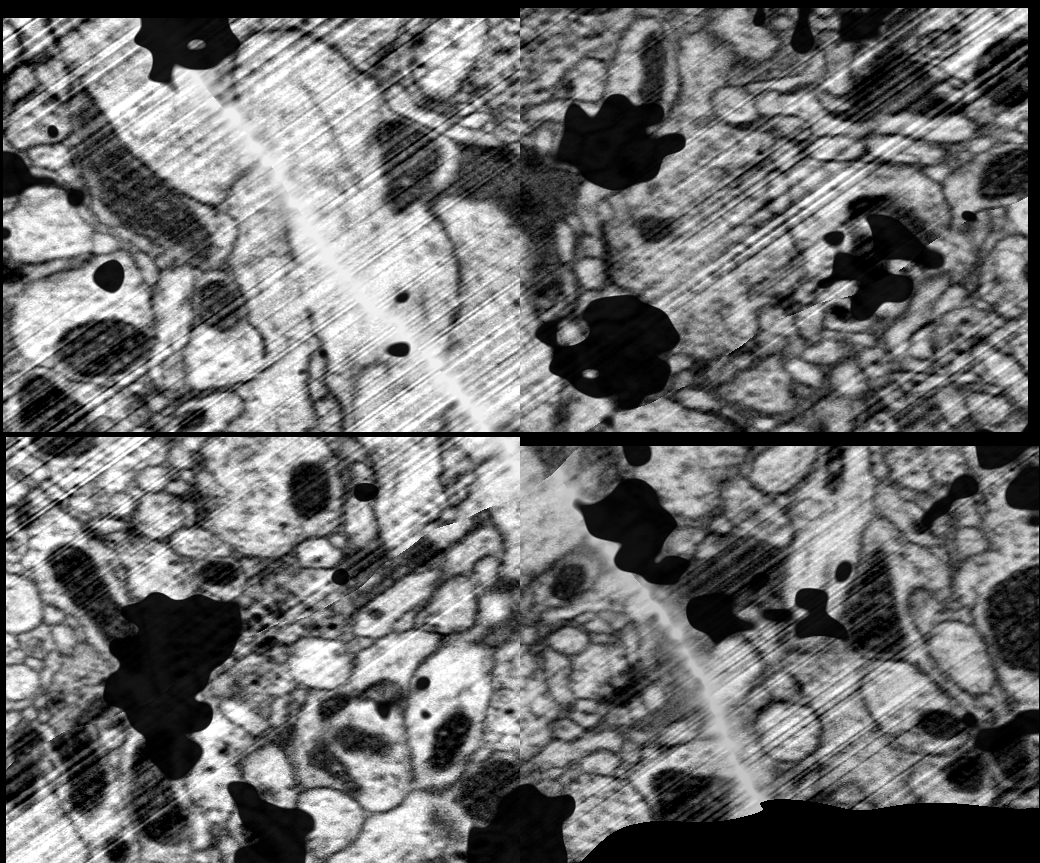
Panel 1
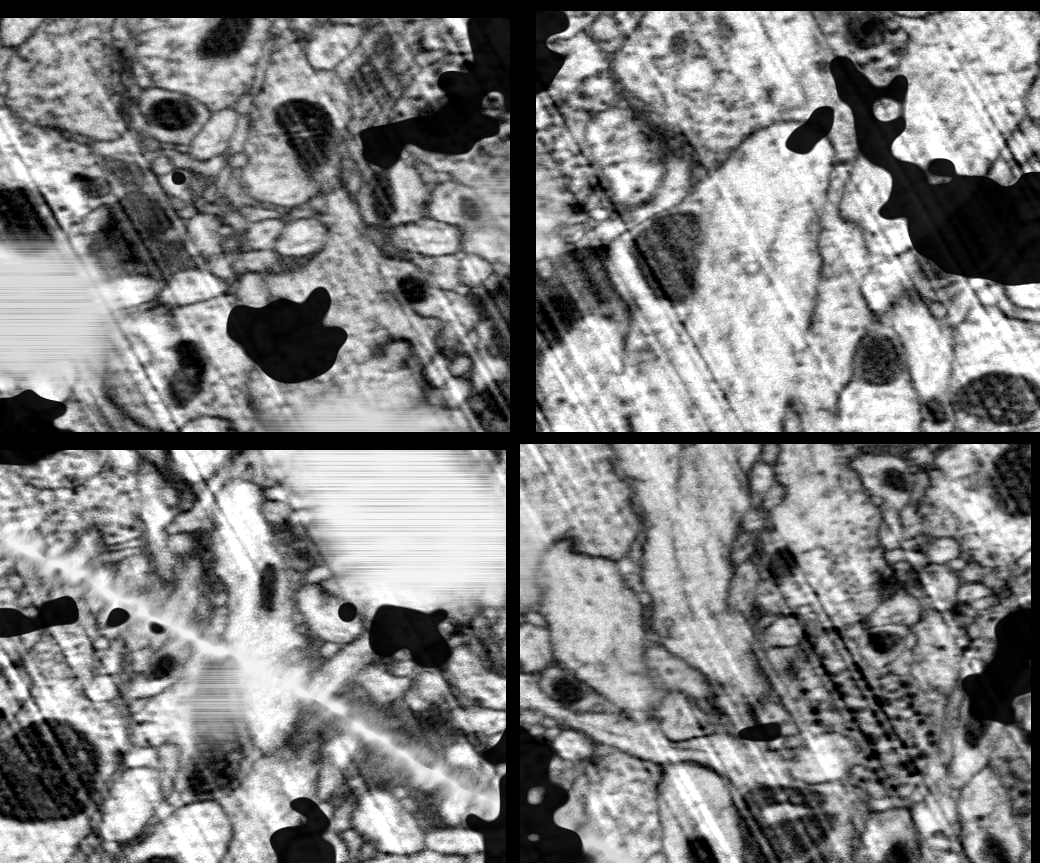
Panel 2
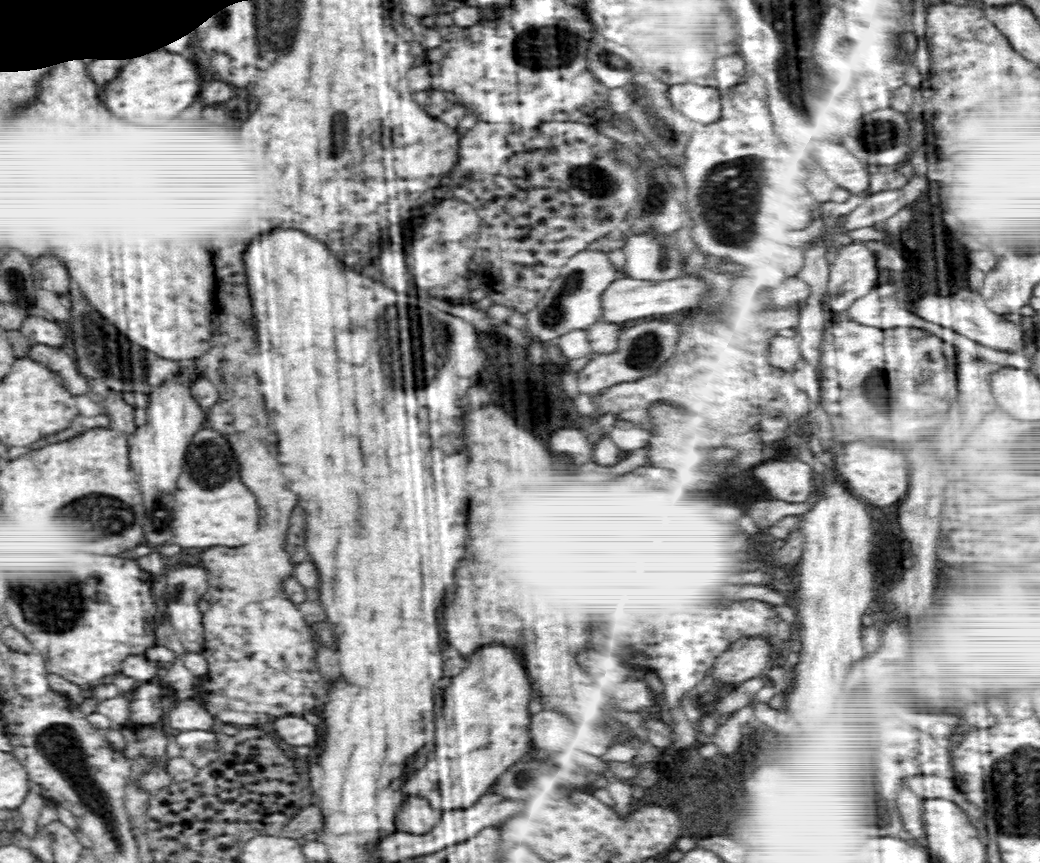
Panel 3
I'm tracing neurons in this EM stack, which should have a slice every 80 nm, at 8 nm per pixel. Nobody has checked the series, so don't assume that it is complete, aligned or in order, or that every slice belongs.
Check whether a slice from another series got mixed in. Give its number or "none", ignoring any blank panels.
none

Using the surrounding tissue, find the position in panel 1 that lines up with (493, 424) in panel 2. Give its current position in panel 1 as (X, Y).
(552, 304)

